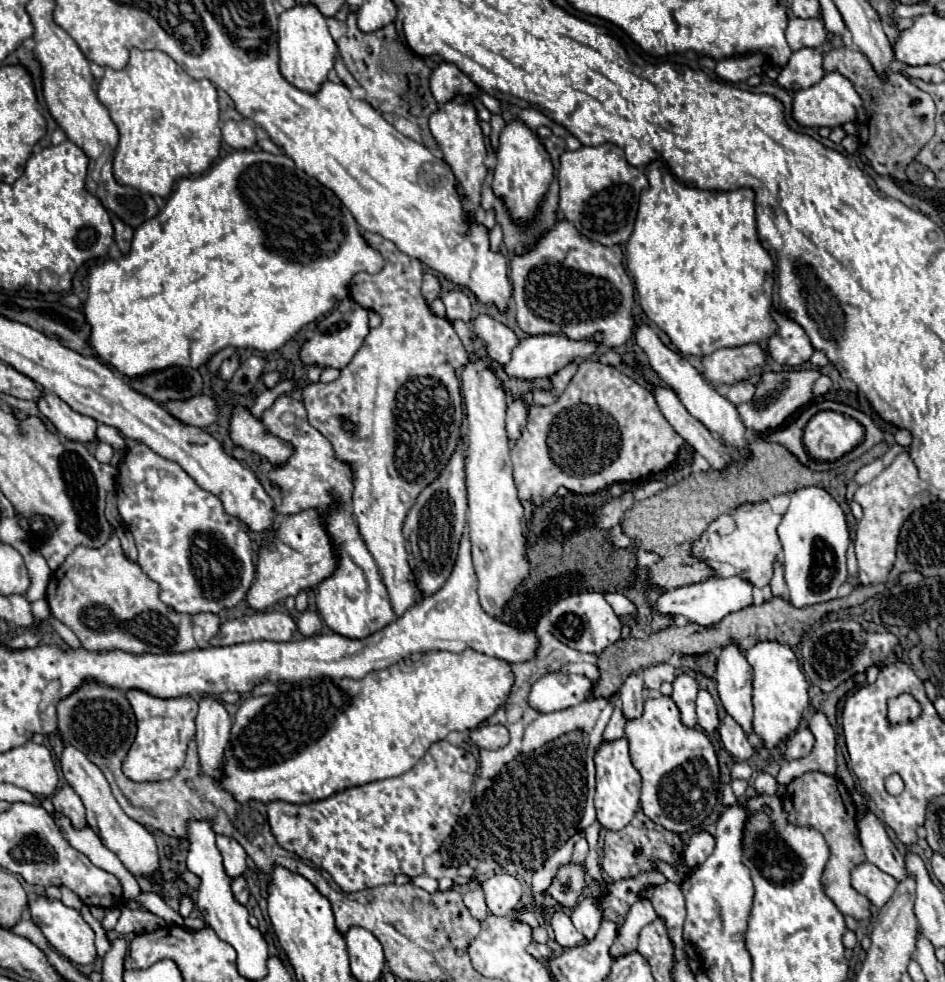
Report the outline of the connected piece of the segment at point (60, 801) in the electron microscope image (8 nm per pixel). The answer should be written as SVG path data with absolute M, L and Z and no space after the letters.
M62 787L58 789L54 795L52 795L52 803L54 803L54 809L68 817L72 827L74 829L84 829L88 823L86 823L86 809L82 805L82 801L78 799L78 795L70 789L70 787Z

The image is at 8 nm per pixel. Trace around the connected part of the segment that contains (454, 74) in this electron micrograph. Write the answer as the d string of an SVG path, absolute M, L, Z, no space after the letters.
M444 61L432 69L430 91L432 91L434 99L438 101L438 105L444 105L458 93L474 99L478 93L478 87L474 83L470 83L470 79L454 63Z

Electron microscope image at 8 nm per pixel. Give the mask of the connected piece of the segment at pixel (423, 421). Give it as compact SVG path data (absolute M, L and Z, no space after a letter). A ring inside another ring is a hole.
M362 231L362 237L366 239L366 243L368 243L372 249L376 249L376 251L382 255L384 267L382 267L382 271L376 273L376 275L366 275L366 273L354 275L352 281L350 281L350 297L352 297L358 305L362 305L364 309L376 311L376 313L382 317L382 323L380 323L380 327L370 329L370 333L368 333L368 337L364 339L362 347L358 349L358 353L356 353L354 359L350 361L350 365L346 365L346 367L340 371L340 377L338 377L336 381L332 381L332 383L308 383L308 385L304 385L304 389L302 389L302 403L304 403L306 411L308 411L308 421L310 421L310 425L312 425L314 429L318 429L318 431L332 443L332 449L334 449L336 457L338 457L342 463L346 463L346 465L350 467L350 471L352 471L352 483L354 483L352 507L350 507L350 509L352 509L352 515L354 515L354 519L356 519L356 523L358 523L360 535L362 535L362 539L364 539L364 543L366 543L370 555L374 557L376 565L378 565L380 571L382 571L384 585L388 587L388 595L390 595L392 609L394 609L396 615L402 615L408 607L412 607L412 605L416 603L416 595L414 595L414 589L412 589L412 583L410 583L412 571L410 571L410 565L408 565L408 553L406 553L406 539L404 539L404 535L402 535L402 523L404 523L406 513L408 513L410 507L414 505L416 497L420 495L420 491L438 479L438 475L440 475L442 469L448 465L450 457L454 455L454 451L456 451L456 447L458 447L460 425L462 425L464 413L462 413L460 381L458 381L458 377L456 377L456 369L458 369L458 367L464 367L464 365L468 363L468 355L466 355L466 351L464 351L464 347L462 347L462 341L460 341L460 337L456 335L452 323L450 323L446 317L434 315L432 309L428 307L428 303L424 301L424 297L422 297L422 293L420 293L422 273L424 273L422 263L420 263L418 259L412 259L412 257L400 253L400 251L394 247L394 243L382 239L380 235ZM340 417L346 417L346 419L354 421L354 423L358 425L358 431L352 433L352 435L346 433L346 431L342 431L342 427L340 427Z

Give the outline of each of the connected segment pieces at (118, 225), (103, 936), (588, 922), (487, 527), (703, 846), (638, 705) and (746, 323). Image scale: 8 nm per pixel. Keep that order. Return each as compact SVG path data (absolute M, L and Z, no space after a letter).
M112 215L112 225L114 225L114 239L116 239L116 243L118 243L118 247L120 247L120 251L122 253L126 253L128 249L130 249L130 239L132 239L132 235L134 235L134 229L130 227L130 225L126 225L120 217L116 217L116 215Z
M86 905L82 907L82 917L84 917L84 921L92 927L92 931L94 931L94 935L96 935L96 939L94 939L94 943L96 943L96 951L98 951L98 957L102 957L102 955L110 949L108 931L102 927L100 921L96 921L96 919L88 913L88 907L86 907Z
M586 895L576 907L570 909L570 919L574 923L574 927L586 935L588 939L592 939L600 927L600 921L602 921L602 905L600 905L600 899L598 897L590 897Z
M468 363L462 373L462 395L466 403L466 419L468 419L468 435L466 435L466 491L468 491L468 533L472 541L472 561L478 575L478 595L482 609L498 617L506 601L514 595L516 587L522 579L528 577L530 563L524 557L526 539L522 535L522 515L524 509L518 501L518 493L512 481L512 467L510 467L510 449L504 429L506 417L506 395L498 387L498 375L490 369L482 367L482 363Z
M706 831L694 833L694 835L688 839L686 847L684 847L686 865L688 865L690 869L702 865L702 863L710 857L712 851L714 851L714 837L712 837L710 833L706 833Z
M630 675L624 685L618 691L620 707L626 719L636 719L642 715L644 709L644 697L642 697L642 677L640 675Z
M654 161L646 167L646 177L650 183L648 191L642 191L640 197L640 209L634 223L634 231L625 245L625 259L627 270L636 283L636 291L640 297L640 307L648 315L652 323L656 323L676 345L676 349L682 355L694 355L694 357L706 357L714 353L716 349L724 347L740 347L748 343L764 343L766 339L774 337L778 333L778 325L772 317L772 287L774 287L774 263L768 255L768 251L760 245L756 235L756 219L754 219L754 191L750 189L736 189L736 191L702 191L702 189L690 189L676 183L676 179L668 173L668 169L662 165L662 161Z

